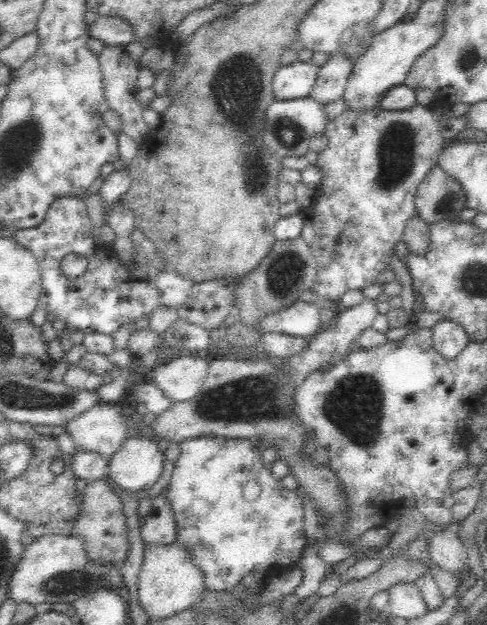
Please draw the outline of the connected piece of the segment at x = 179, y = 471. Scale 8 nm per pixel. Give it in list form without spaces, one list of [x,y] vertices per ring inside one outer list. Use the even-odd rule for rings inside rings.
[[[203,436],[182,441],[174,459],[174,470],[164,489],[165,500],[171,506],[175,522],[175,543],[189,554],[189,564],[201,574],[204,591],[229,591],[237,587],[247,575],[267,575],[273,567],[297,563],[303,557],[306,528],[304,505],[296,489],[285,489],[281,480],[275,480],[270,468],[263,467],[261,449],[257,441],[247,438]],[[247,481],[261,483],[261,493],[254,501],[243,495]]]

